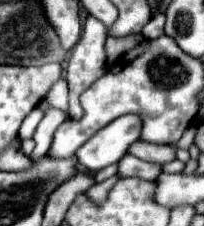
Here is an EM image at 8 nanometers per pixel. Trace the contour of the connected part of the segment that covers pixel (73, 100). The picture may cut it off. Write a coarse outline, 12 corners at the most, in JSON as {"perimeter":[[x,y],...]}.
{"perimeter":[[88,16],[66,68],[70,116],[78,96],[106,74],[106,26]]}

